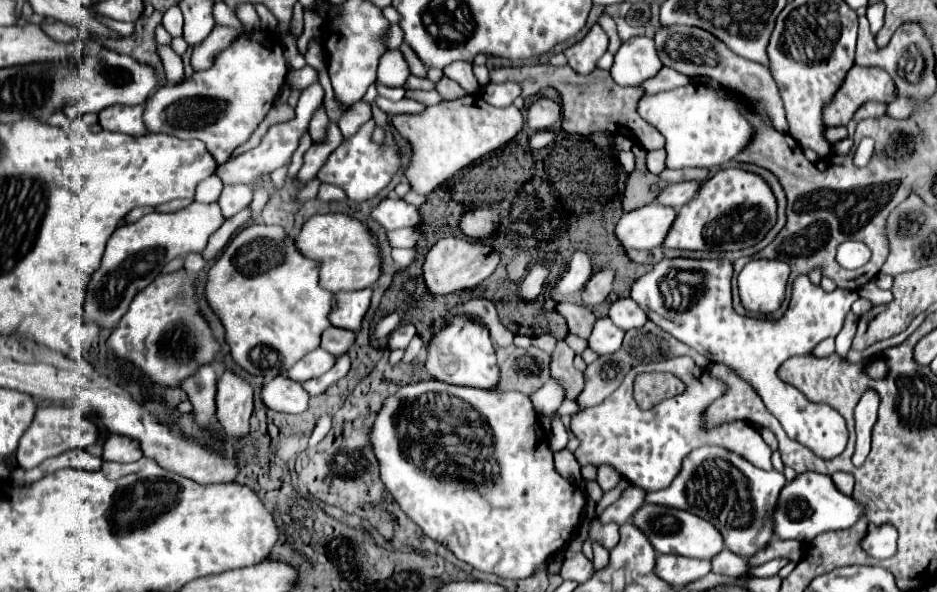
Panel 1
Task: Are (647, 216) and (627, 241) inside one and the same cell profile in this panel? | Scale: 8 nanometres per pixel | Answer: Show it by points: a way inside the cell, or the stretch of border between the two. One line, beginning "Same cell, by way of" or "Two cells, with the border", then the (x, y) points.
Same cell, by way of (641, 227)

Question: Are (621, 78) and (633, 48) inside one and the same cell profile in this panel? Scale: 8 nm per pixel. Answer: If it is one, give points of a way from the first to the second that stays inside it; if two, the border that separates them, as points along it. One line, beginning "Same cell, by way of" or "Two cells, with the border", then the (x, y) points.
Same cell, by way of (627, 63)

